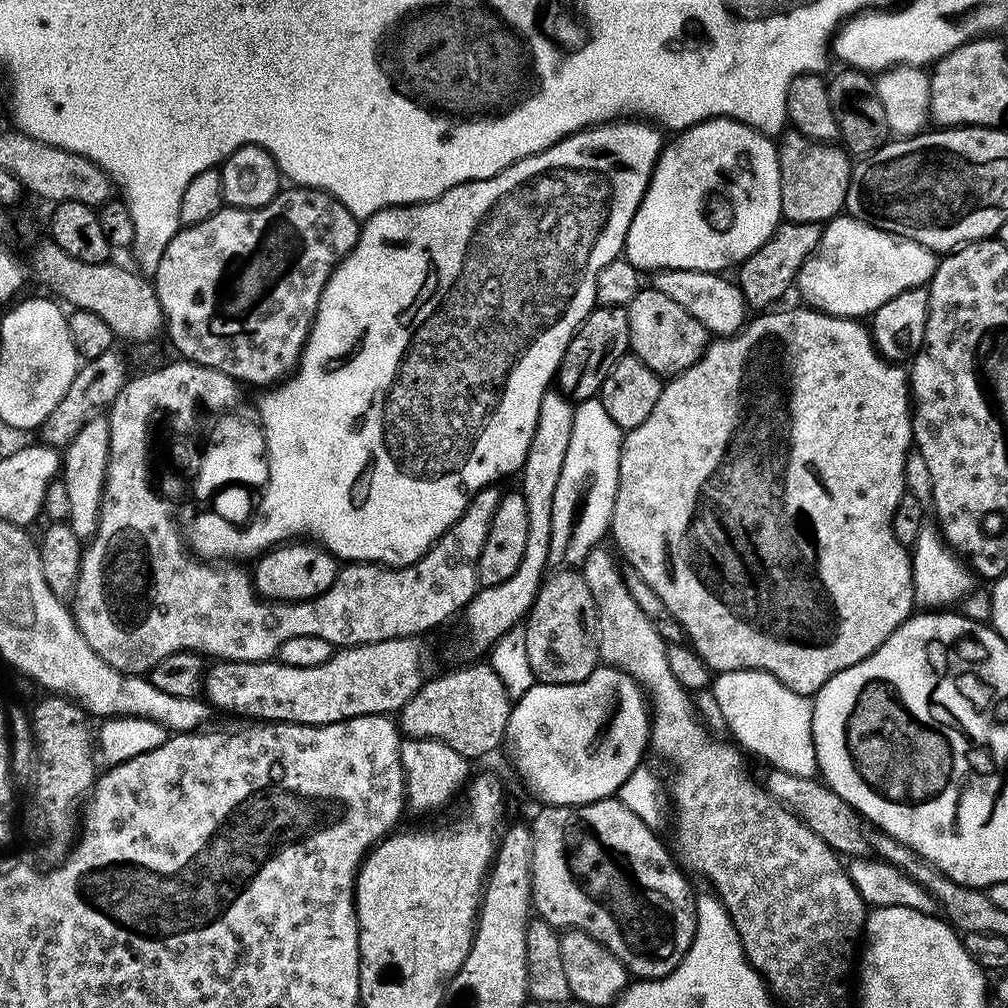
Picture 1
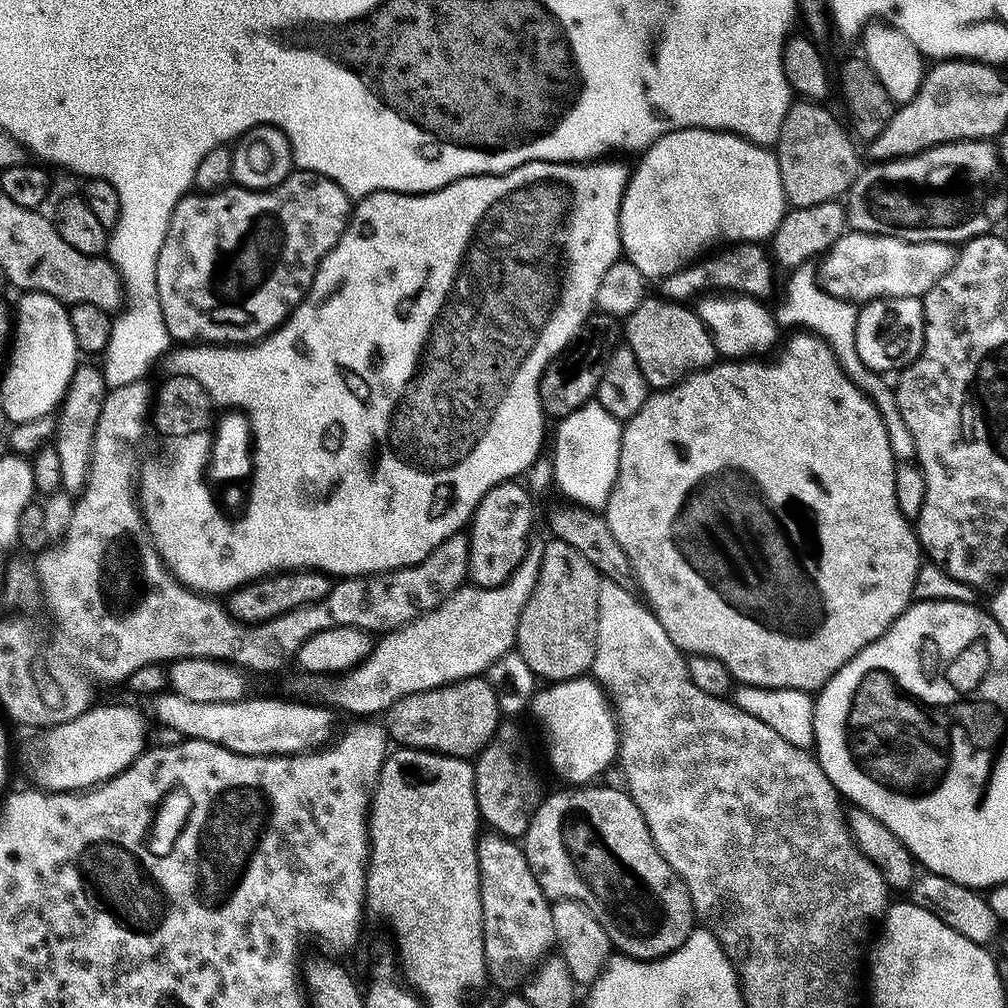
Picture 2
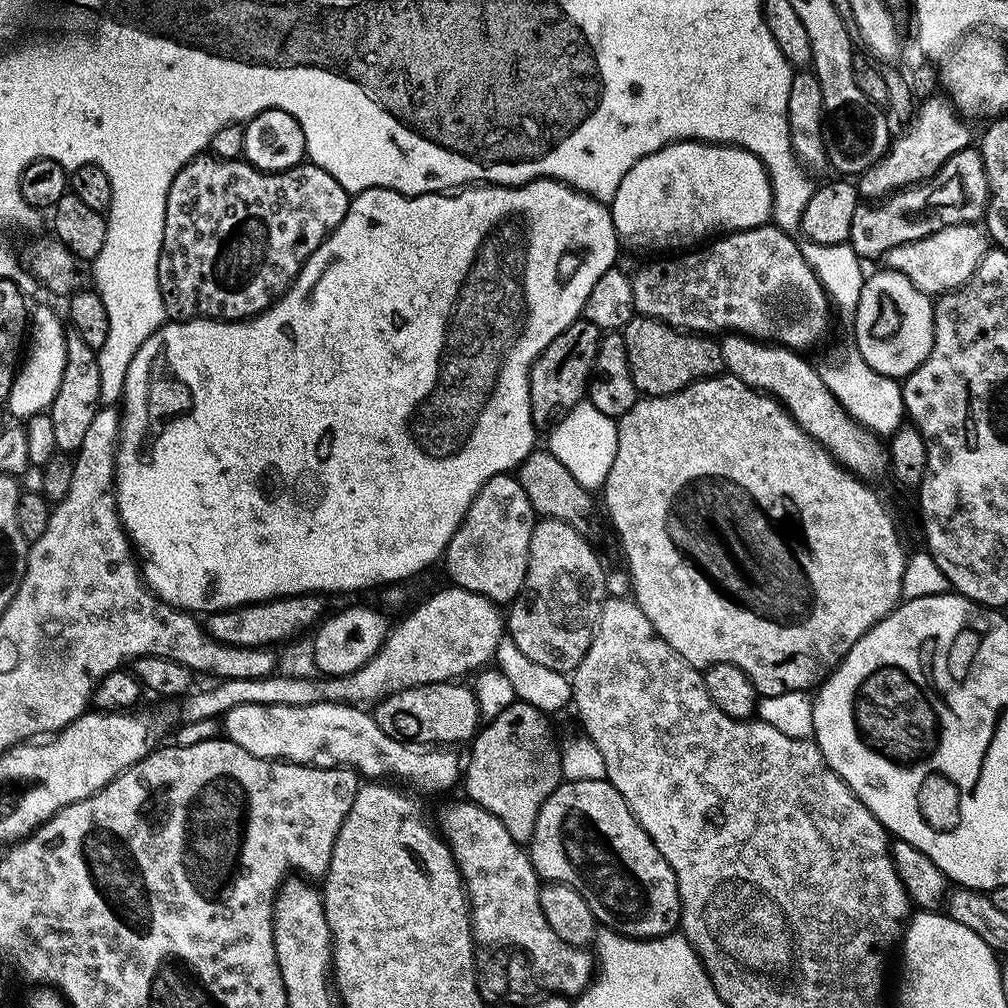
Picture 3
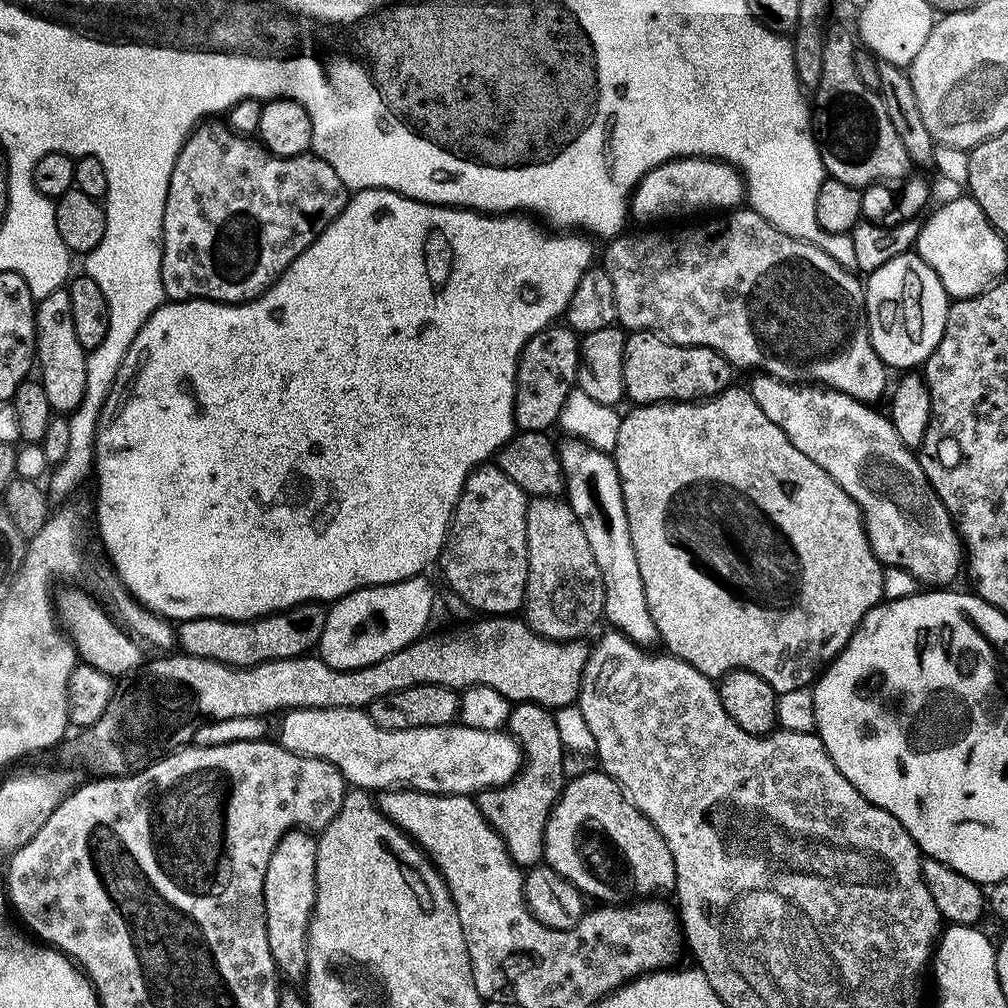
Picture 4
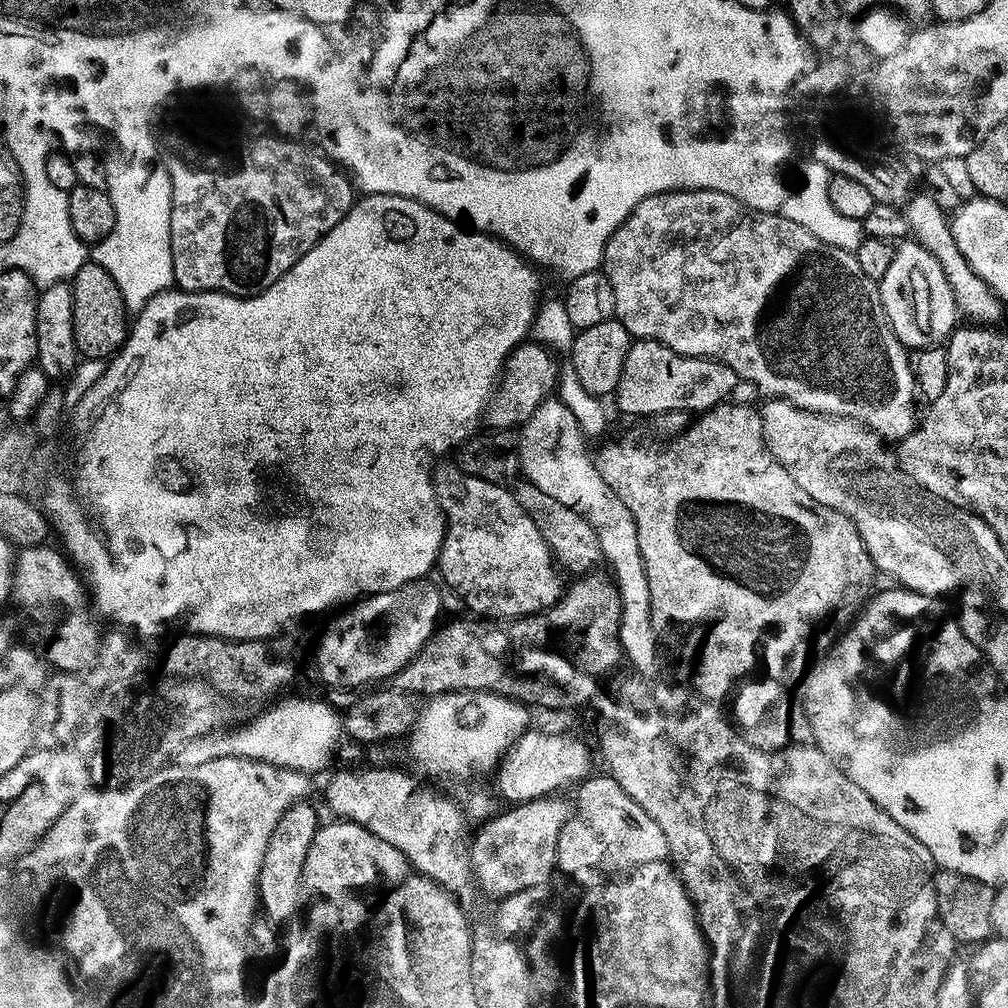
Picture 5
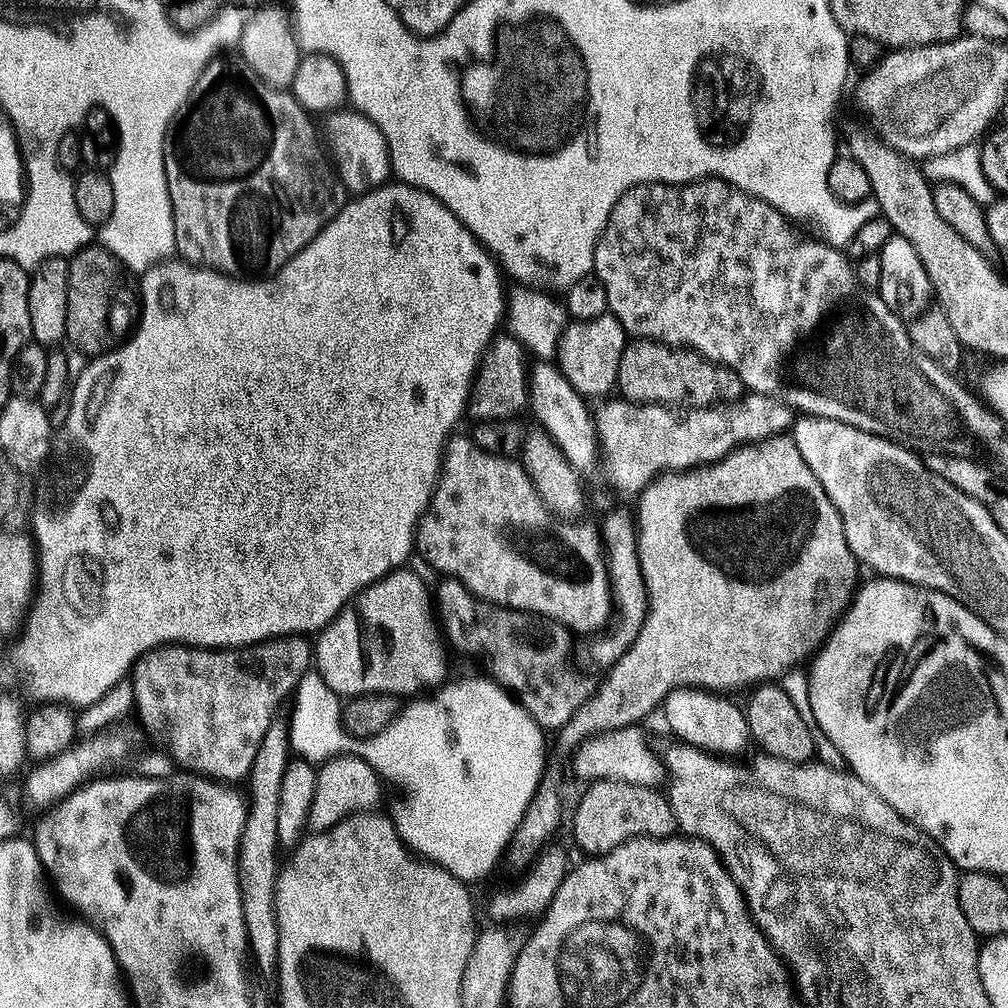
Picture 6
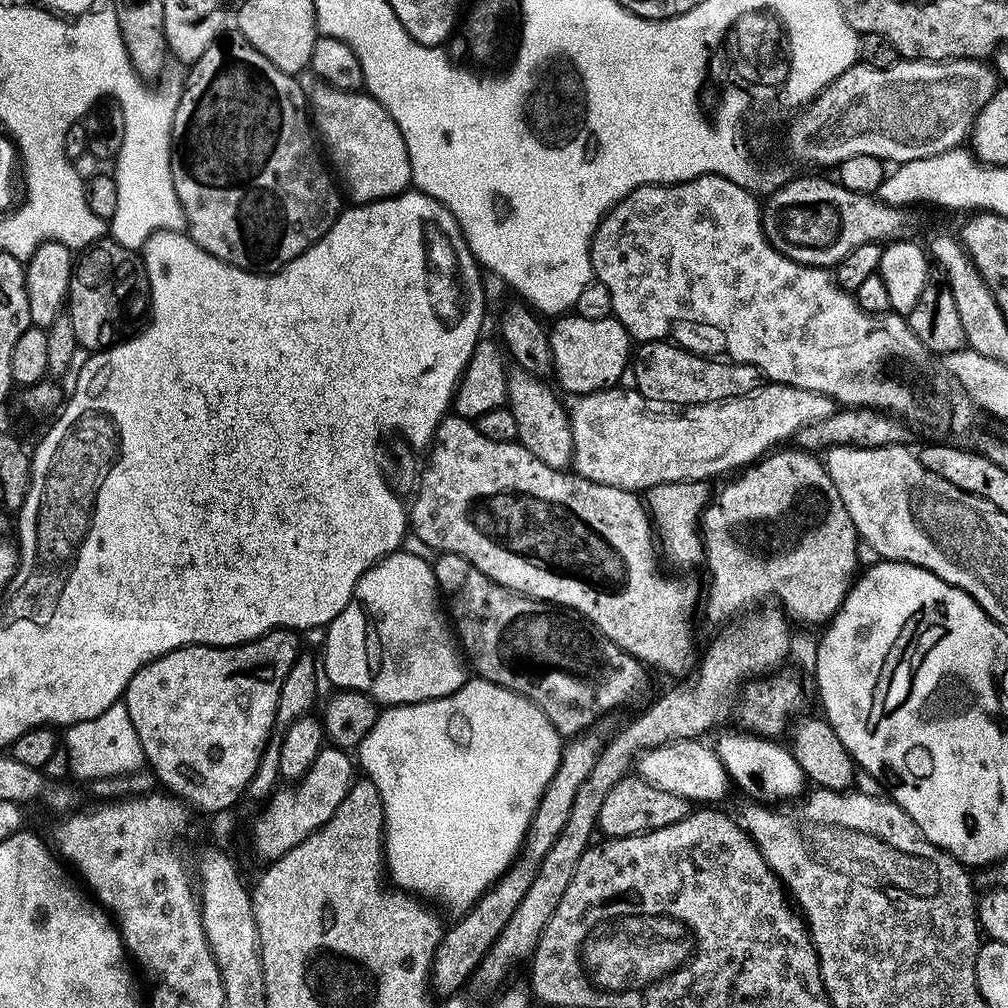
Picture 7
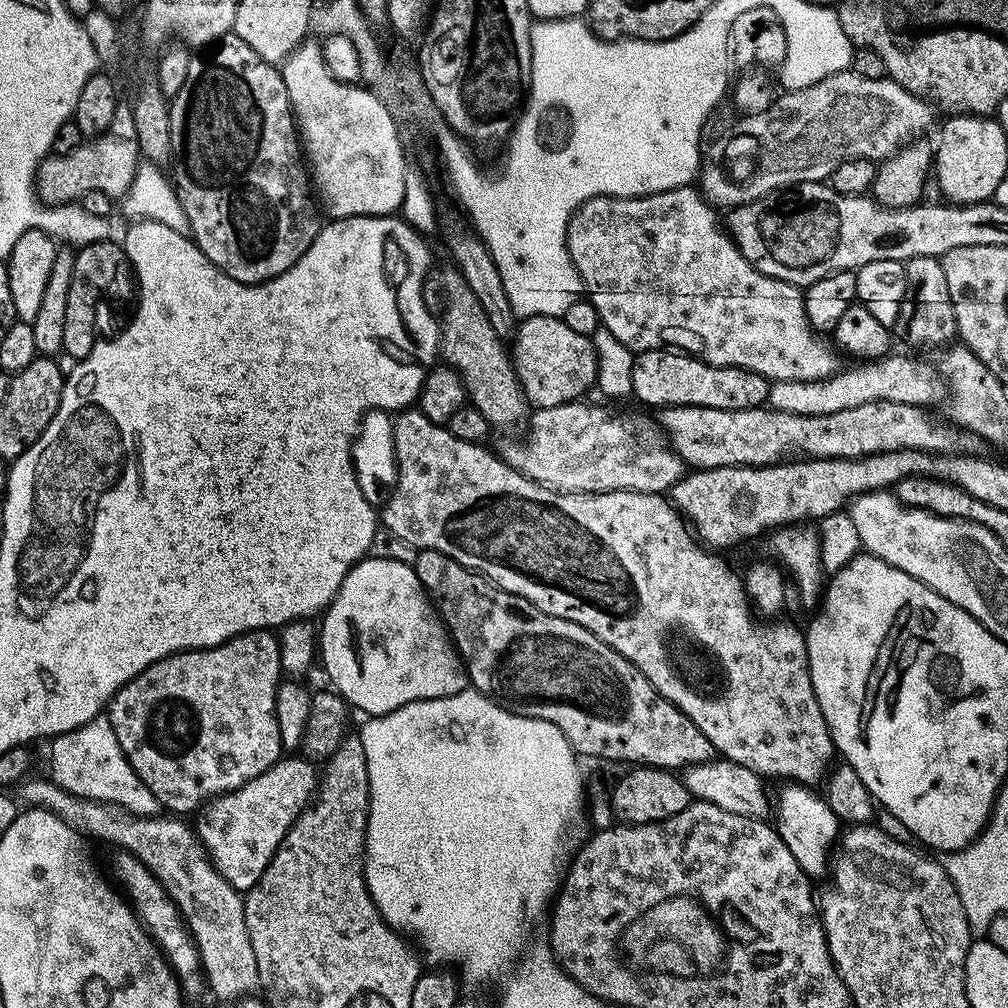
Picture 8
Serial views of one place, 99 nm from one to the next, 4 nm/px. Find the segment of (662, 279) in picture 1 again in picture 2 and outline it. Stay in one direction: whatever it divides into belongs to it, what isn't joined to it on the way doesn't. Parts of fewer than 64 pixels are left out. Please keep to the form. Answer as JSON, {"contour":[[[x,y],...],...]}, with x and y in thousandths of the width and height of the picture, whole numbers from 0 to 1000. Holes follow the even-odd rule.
{"contour":[[[699,292],[689,299],[688,309],[702,324],[702,330],[706,333],[711,350],[718,357],[741,357],[765,350],[775,336],[774,329],[770,326],[771,314],[767,307],[765,310],[758,302],[761,301],[747,294]],[[770,336],[772,336],[771,341]]]}

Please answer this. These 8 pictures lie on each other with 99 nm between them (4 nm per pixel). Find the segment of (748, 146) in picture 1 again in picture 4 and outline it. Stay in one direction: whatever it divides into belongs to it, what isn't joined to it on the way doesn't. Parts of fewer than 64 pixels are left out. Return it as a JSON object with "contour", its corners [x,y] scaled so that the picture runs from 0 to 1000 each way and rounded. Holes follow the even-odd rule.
{"contour":[[[672,156],[645,170],[634,180],[624,195],[624,209],[630,216],[655,216],[675,206],[706,210],[709,206],[729,208],[740,194],[738,176],[724,163],[702,156]]]}

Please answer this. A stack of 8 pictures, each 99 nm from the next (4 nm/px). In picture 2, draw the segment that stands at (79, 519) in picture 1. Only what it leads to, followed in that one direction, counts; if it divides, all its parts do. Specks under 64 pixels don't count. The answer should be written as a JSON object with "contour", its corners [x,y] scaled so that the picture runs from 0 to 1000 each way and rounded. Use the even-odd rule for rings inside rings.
{"contour":[[[76,360],[69,375],[68,383],[64,387],[63,396],[60,398],[58,412],[56,413],[56,431],[54,434],[54,442],[58,446],[58,455],[62,465],[61,485],[65,488],[77,490],[83,484],[85,470],[89,466],[89,454],[91,453],[91,443],[93,442],[93,423],[97,423],[97,411],[101,411],[101,399],[107,392],[107,380],[103,377],[102,368],[91,361]]]}

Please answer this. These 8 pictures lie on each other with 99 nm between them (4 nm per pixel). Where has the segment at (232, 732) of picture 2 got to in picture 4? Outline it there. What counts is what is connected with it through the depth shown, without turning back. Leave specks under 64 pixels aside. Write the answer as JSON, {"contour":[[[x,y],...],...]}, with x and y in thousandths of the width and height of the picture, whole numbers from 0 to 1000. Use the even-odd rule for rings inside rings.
{"contour":[[[292,702],[283,705],[280,713],[276,731],[279,741],[297,750],[327,756],[353,784],[410,782],[439,790],[468,790],[506,777],[517,764],[517,740],[500,724],[467,722],[459,716],[407,724],[383,724],[372,718],[359,702]]]}

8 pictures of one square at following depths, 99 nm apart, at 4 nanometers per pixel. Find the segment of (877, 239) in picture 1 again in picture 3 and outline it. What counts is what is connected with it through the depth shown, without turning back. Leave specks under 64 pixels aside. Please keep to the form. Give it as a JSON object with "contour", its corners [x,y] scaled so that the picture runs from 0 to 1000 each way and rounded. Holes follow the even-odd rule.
{"contour":[[[946,222],[931,228],[914,238],[900,238],[895,244],[887,244],[878,250],[875,258],[886,270],[894,270],[899,277],[907,280],[911,288],[922,292],[936,292],[953,286],[972,263],[982,242],[975,229],[968,222]]]}

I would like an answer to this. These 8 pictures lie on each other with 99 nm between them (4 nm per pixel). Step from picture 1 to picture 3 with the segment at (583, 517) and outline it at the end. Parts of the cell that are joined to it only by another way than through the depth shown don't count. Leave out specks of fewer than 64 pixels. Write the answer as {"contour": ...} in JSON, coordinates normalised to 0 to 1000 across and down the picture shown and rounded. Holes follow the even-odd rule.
{"contour":[[[576,399],[543,430],[542,444],[565,466],[565,470],[569,470],[569,474],[573,474],[576,482],[595,486],[601,478],[601,470],[605,470],[605,462],[609,462],[609,450],[613,446],[611,423],[612,418],[608,414],[597,411],[597,407],[585,400]]]}

